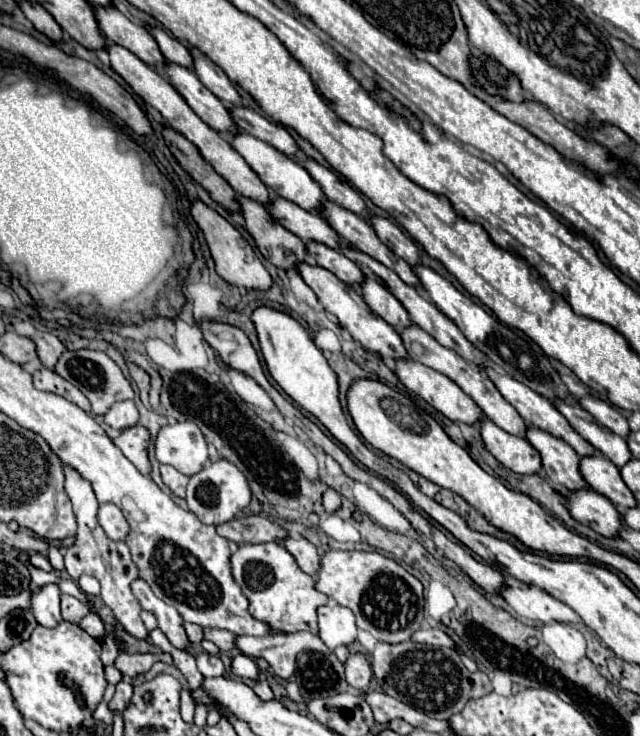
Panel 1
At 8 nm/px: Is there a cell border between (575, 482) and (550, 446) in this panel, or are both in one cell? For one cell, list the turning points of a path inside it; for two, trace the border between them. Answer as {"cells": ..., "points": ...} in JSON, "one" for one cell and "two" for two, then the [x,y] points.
{"cells":"one","points":[[561,446]]}

